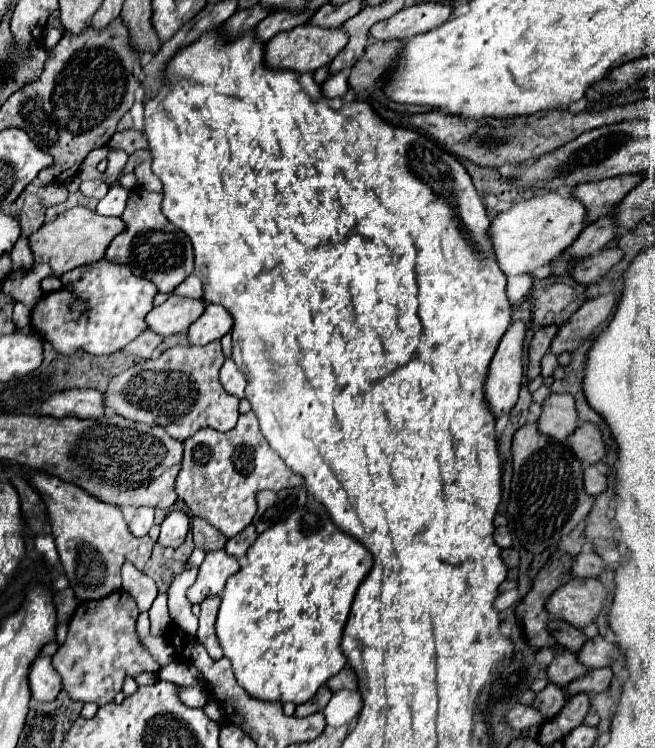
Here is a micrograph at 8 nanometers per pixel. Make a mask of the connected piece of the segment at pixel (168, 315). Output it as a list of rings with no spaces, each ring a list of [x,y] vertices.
[[[169,294],[169,298],[161,306],[155,306],[147,314],[145,322],[151,332],[159,336],[171,336],[187,330],[203,314],[203,310],[205,310],[203,300]]]

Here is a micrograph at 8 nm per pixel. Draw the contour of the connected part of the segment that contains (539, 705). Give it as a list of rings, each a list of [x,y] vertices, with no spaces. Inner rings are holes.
[[[549,684],[545,690],[537,692],[537,698],[533,702],[533,708],[541,710],[543,716],[549,720],[561,712],[561,708],[567,704],[567,692],[555,684]]]

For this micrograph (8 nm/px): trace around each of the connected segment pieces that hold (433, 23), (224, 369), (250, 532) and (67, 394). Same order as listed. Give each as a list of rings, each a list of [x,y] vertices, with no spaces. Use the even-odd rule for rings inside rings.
[[[435,2],[413,4],[413,6],[399,10],[391,18],[381,20],[375,26],[371,26],[369,36],[373,40],[407,42],[411,36],[429,32],[437,28],[441,22],[447,22],[449,16],[451,16],[451,6],[447,4],[435,4]]]
[[[225,358],[223,366],[221,366],[221,372],[219,372],[219,380],[221,380],[223,388],[225,388],[229,394],[233,394],[233,396],[237,396],[237,398],[243,398],[243,396],[245,396],[245,386],[247,386],[247,382],[245,382],[245,376],[243,376],[243,374],[239,372],[239,368],[235,366],[233,358]]]
[[[249,524],[243,532],[239,532],[237,536],[233,536],[233,540],[227,540],[225,552],[229,552],[229,556],[241,560],[241,558],[247,554],[247,550],[251,548],[251,544],[253,544],[255,540],[257,540],[257,530]]]
[[[65,390],[53,394],[41,406],[41,414],[55,418],[101,418],[105,414],[105,394],[99,390]]]

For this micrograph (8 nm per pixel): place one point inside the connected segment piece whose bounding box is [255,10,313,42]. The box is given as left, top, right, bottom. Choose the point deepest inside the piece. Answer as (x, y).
(277, 21)

